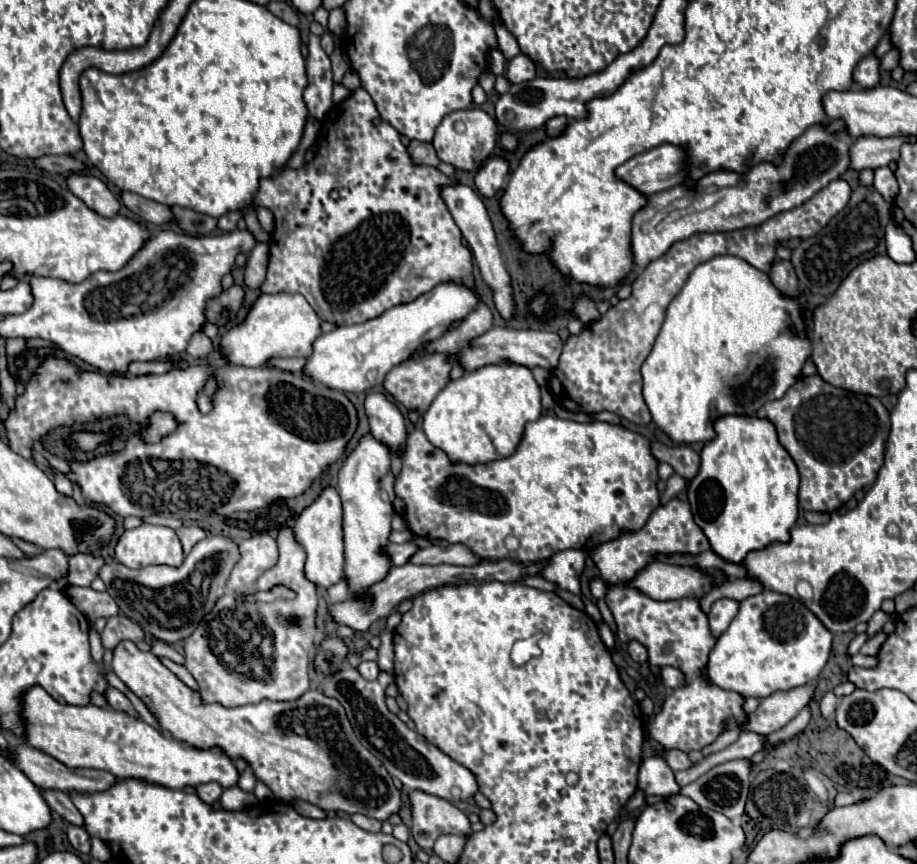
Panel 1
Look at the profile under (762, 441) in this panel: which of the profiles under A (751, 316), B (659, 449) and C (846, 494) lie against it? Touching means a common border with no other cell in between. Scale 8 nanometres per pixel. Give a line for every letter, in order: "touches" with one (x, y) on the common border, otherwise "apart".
A: touches (721, 417)
B: touches (698, 468)
C: touches (786, 451)

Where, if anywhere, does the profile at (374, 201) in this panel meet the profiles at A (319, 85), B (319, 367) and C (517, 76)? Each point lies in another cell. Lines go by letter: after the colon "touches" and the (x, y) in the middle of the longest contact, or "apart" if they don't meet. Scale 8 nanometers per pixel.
A: touches (327, 113)
B: touches (408, 301)
C: apart

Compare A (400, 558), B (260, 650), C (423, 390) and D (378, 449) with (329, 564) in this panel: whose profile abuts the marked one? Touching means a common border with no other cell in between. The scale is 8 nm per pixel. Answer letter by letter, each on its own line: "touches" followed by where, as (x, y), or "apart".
A: apart
B: touches (305, 558)
C: apart
D: touches (341, 531)

